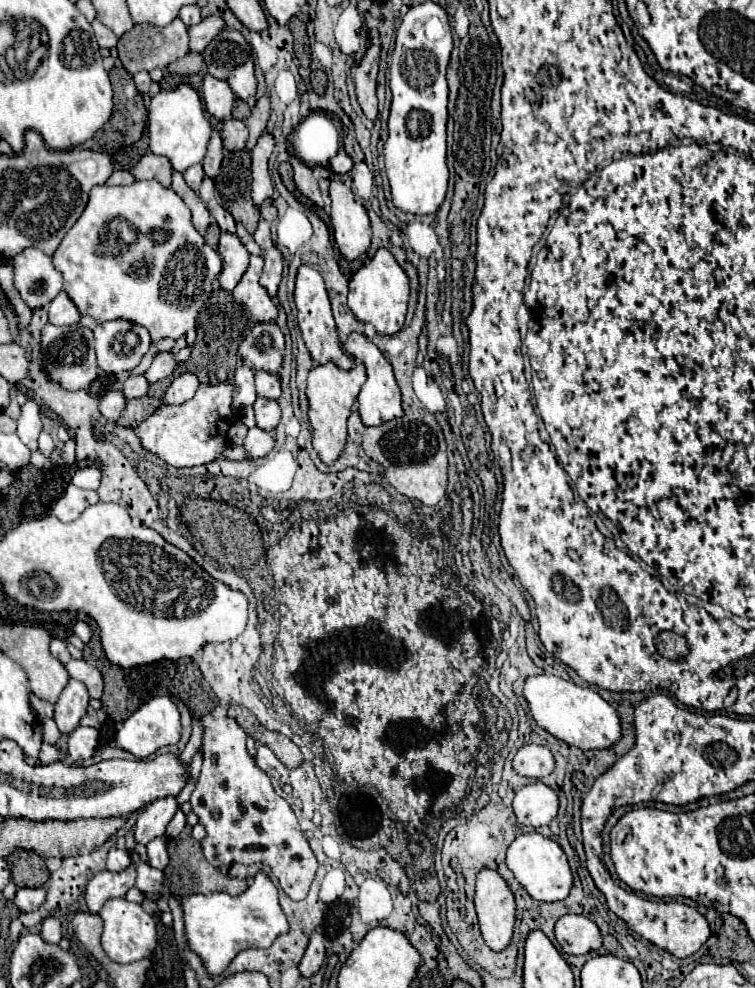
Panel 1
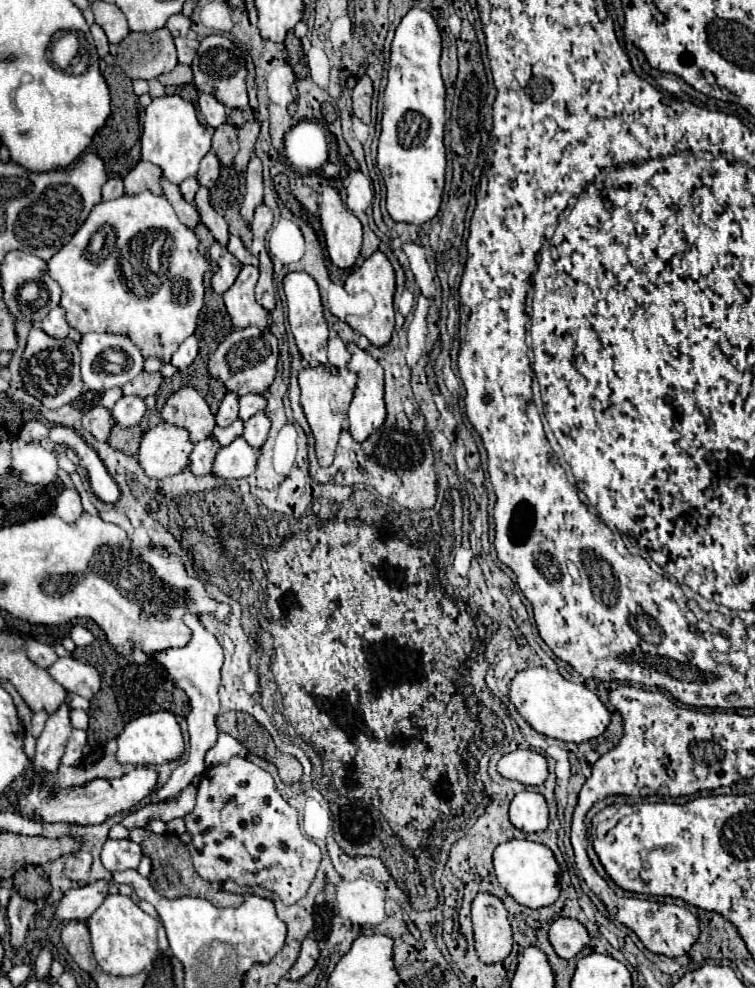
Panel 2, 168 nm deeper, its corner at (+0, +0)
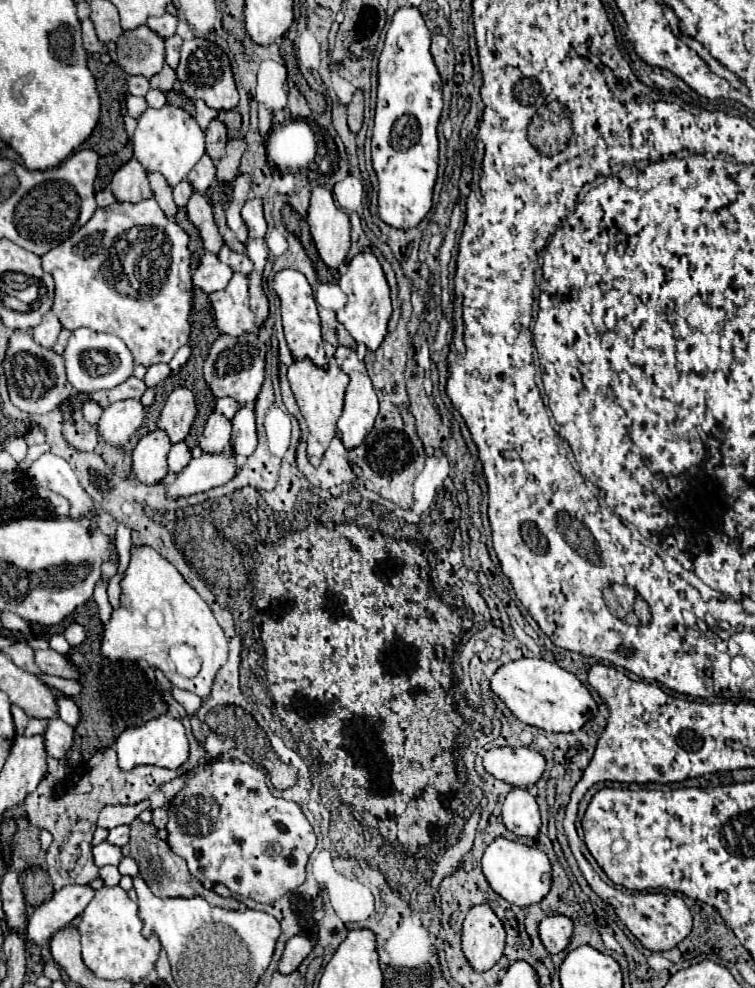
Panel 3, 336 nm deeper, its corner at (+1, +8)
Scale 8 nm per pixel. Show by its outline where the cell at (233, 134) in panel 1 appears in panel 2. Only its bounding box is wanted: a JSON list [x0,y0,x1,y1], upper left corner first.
[211,123,239,165]

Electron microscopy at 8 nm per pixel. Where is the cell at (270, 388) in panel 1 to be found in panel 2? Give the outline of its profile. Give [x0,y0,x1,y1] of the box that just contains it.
[239,395,267,421]

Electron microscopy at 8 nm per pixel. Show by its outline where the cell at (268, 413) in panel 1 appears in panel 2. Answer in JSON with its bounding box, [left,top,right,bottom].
[243,413,271,449]

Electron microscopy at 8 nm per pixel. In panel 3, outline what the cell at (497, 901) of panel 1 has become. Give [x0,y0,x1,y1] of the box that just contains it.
[462,905,504,971]

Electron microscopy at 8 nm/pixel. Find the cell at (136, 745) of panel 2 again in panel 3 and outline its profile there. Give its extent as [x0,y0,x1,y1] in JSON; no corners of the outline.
[116,713,188,769]

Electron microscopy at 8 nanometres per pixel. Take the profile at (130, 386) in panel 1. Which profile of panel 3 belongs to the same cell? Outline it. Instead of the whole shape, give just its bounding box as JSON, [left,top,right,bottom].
[98,399,144,445]

